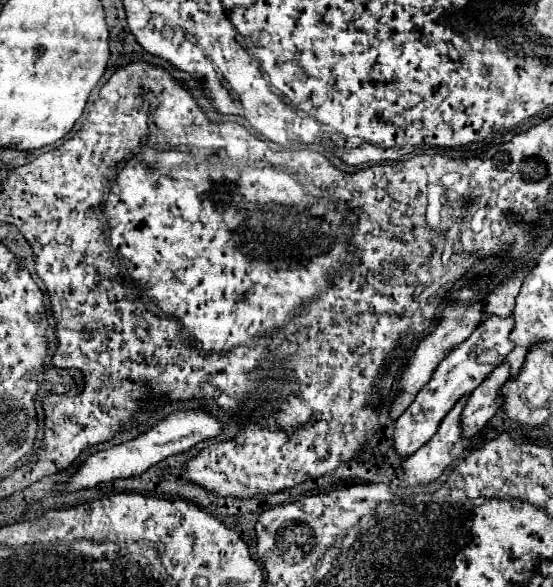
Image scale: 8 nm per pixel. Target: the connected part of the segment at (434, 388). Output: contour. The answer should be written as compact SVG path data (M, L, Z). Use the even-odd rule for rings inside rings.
M488 317L484 319L476 331L462 343L458 345L434 371L434 377L420 389L416 395L414 403L398 417L394 423L394 437L392 437L392 449L398 457L406 459L410 457L416 449L420 449L438 429L442 417L456 405L456 401L464 395L470 395L476 385L480 385L488 373L492 373L494 367L500 365L500 359L506 357L512 351L512 341L508 341L508 333L512 329L512 317L498 319L498 317ZM484 351L496 353L500 359L496 363L486 363L486 357L480 357Z

